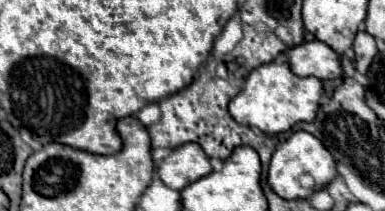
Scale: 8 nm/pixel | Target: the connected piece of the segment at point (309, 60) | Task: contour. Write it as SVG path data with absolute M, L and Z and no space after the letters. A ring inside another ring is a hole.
M319 40L295 46L285 54L297 76L315 76L319 80L335 80L343 76L339 54Z

